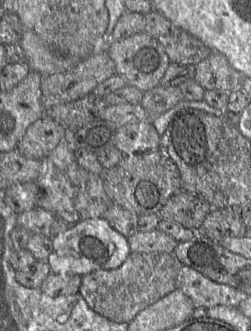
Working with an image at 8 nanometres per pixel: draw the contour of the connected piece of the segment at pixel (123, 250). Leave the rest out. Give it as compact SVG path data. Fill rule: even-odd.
M103 217L86 219L52 237L52 252L47 262L51 273L85 275L119 267L129 256L128 238L111 227Z

